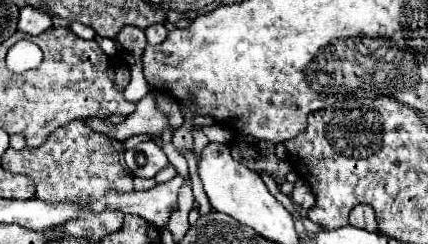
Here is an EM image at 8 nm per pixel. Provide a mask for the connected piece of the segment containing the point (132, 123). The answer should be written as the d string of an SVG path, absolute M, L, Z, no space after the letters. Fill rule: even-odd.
M151 88L149 94L143 100L139 100L137 110L131 116L127 116L125 122L121 122L117 126L111 124L109 120L101 120L101 118L89 118L87 124L93 130L97 130L101 134L109 134L111 138L117 138L117 140L127 140L137 134L161 136L165 130L173 132L173 126L169 124L167 114L163 114L154 102L157 93L156 89Z

